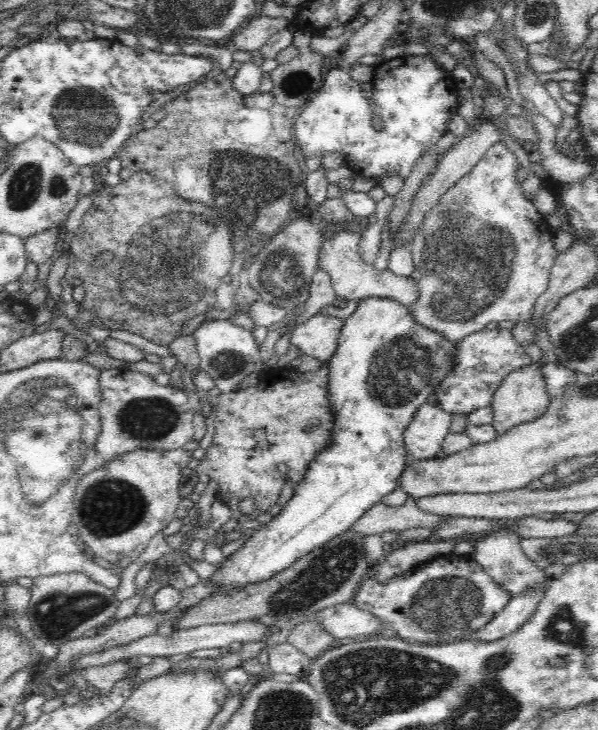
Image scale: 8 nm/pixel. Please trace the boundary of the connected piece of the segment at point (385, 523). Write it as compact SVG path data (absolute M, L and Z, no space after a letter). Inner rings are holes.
M409 496L405 503L395 507L376 502L349 530L358 534L373 535L388 531L402 532L410 528L434 529L452 518L422 510L416 506L414 498Z

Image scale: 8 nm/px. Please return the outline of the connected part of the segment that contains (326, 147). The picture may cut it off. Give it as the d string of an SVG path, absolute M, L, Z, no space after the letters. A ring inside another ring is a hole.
M433 52L381 60L374 66L371 84L375 109L348 69L333 68L328 71L322 86L305 102L295 124L296 143L304 160L336 153L343 156L344 162L362 178L378 182L385 175L396 174L406 179L422 154L432 150L444 136L448 124L463 103L452 72L442 67ZM374 116L384 122L380 132L372 126Z

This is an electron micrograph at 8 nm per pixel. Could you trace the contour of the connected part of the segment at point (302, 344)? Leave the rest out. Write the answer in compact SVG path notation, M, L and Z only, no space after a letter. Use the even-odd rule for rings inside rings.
M316 313L301 323L291 323L285 332L290 334L291 344L298 347L300 352L328 363L336 352L344 323L342 318Z

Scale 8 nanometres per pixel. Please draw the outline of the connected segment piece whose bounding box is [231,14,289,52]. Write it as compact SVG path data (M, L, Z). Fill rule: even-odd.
M258 14L246 21L240 29L235 30L234 36L231 38L232 45L234 49L247 50L248 52L258 50L266 44L266 40L272 34L276 34L288 26L288 19Z

